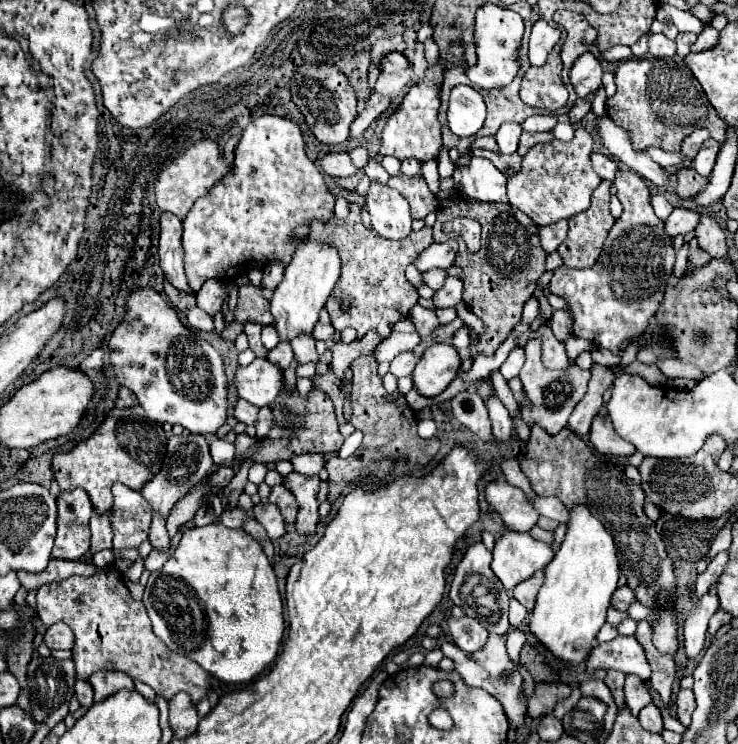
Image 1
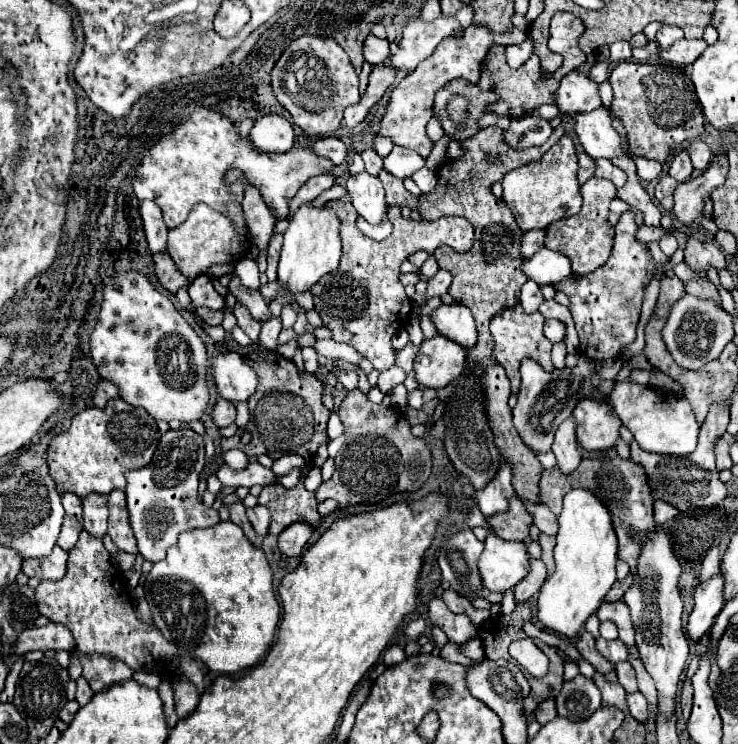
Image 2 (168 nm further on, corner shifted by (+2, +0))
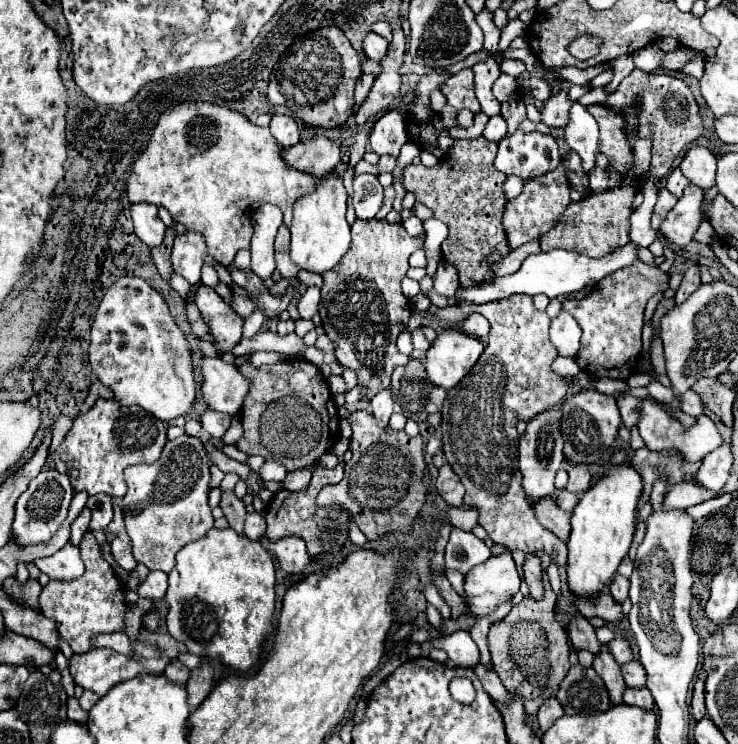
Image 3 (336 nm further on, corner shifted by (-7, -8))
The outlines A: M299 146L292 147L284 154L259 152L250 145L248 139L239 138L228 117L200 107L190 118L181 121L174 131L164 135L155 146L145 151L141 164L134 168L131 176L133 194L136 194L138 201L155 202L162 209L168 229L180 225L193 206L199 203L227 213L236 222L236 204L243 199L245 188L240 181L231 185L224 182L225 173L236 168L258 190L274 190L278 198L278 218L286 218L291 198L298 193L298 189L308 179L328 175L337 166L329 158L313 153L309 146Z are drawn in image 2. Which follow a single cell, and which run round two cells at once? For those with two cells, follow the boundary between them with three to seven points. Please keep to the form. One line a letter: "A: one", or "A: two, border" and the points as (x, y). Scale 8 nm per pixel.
A: one

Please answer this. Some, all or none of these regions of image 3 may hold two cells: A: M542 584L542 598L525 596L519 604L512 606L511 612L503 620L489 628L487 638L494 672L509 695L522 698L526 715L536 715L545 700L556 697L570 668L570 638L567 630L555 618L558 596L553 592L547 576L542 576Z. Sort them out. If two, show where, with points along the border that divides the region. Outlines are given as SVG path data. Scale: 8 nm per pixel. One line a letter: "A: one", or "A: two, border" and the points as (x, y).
A: one

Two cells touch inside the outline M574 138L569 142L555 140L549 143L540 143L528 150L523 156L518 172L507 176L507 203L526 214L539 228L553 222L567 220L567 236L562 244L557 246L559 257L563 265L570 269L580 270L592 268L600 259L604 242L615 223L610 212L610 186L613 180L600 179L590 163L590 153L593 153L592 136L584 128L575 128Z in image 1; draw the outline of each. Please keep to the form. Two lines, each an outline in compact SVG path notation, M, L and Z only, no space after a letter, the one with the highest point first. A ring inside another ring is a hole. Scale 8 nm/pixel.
M581 127L575 128L575 131L574 138L569 142L555 140L537 144L523 156L518 172L507 176L507 203L529 216L539 228L560 220L568 221L574 215L584 212L591 205L592 192L601 182L590 163L590 153L593 153L592 136Z
M601 179L598 187L592 192L591 205L584 212L568 219L567 236L562 244L557 246L559 257L562 258L563 265L568 266L568 268L575 270L592 268L600 259L604 242L615 223L615 218L610 212L610 186L612 185L613 180Z

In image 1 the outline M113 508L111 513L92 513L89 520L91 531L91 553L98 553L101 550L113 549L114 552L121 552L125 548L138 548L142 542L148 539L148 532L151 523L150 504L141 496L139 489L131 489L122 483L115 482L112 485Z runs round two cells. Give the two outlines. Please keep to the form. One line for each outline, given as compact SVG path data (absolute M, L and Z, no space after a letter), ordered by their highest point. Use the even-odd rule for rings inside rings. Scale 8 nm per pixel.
M115 482L111 492L113 508L109 513L109 520L113 530L113 551L119 553L125 548L138 548L142 542L148 539L151 523L150 504L141 496L139 489L131 489L122 483Z
M92 513L89 520L91 531L91 553L98 553L101 550L113 549L113 530L109 520L109 513Z

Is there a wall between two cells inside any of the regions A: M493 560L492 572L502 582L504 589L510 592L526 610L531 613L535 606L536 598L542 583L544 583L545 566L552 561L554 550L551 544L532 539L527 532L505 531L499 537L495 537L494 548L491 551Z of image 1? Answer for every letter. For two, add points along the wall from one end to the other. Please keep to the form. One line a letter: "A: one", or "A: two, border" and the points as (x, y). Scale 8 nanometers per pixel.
A: two, border (542, 569), (538, 569), (530, 577), (520, 581), (509, 591)

